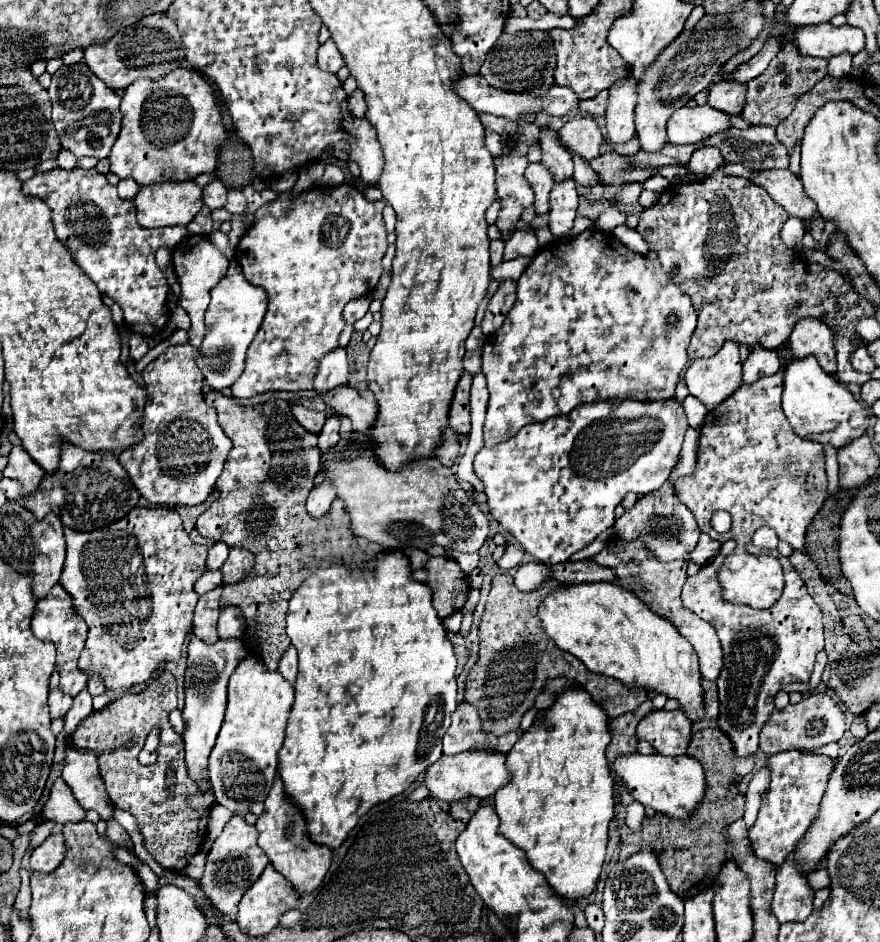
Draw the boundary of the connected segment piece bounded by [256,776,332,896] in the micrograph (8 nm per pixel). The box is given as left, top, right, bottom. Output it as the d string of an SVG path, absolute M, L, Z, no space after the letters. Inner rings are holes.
M276 776L264 806L266 806L266 810L262 812L262 816L258 816L258 822L256 822L256 828L260 832L260 838L258 838L260 848L270 858L270 864L274 866L274 870L280 872L292 884L292 888L296 890L298 896L306 896L306 894L314 892L330 868L332 850L326 846L314 844L306 836L304 814L300 812L300 808L296 804L292 804L286 798L284 784L282 784L280 776Z

